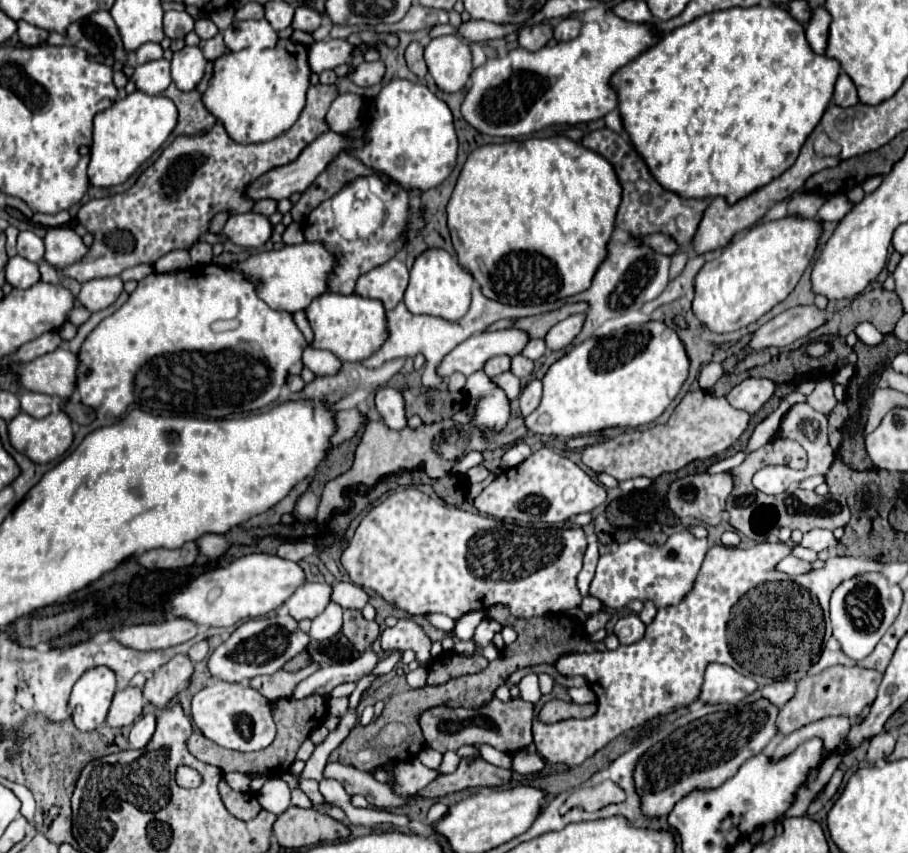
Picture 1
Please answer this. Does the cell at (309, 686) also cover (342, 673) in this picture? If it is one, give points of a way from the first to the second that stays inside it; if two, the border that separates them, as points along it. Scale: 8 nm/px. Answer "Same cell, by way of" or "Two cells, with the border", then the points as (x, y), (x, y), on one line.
Same cell, by way of (323, 678)

